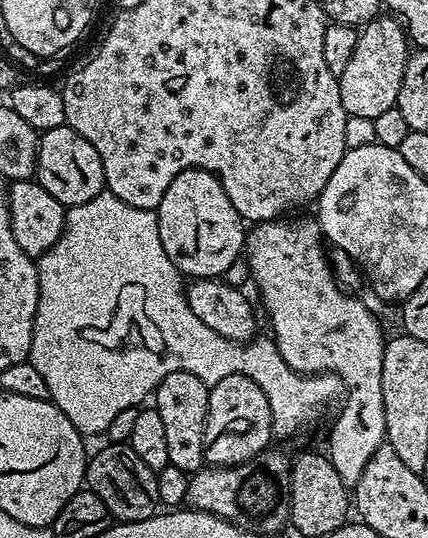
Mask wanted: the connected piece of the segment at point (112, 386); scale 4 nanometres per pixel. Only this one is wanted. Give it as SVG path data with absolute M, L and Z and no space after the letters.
M107 189L101 191L98 197L86 201L82 205L67 208L64 216L64 231L58 237L56 244L45 255L39 256L36 272L40 282L40 296L38 297L38 309L34 317L30 362L34 365L34 369L38 369L38 373L42 373L42 381L46 381L48 399L62 413L66 413L66 417L79 429L81 436L100 435L103 431L110 430L112 422L123 411L129 410L128 412L131 412L133 409L139 408L143 404L140 402L147 395L149 398L165 377L170 373L178 373L179 371L194 373L198 377L198 381L209 385L222 381L222 377L230 377L231 375L250 377L250 381L254 381L258 385L258 389L262 389L262 393L266 393L266 401L270 405L270 413L272 414L273 436L280 438L281 435L284 439L298 434L299 431L306 430L307 427L314 426L323 417L324 410L339 395L341 398L342 384L338 376L327 373L323 375L301 375L300 372L290 369L290 365L282 359L282 353L278 353L275 339L257 337L247 343L235 343L226 337L222 337L222 333L214 333L214 329L209 329L206 325L202 325L202 321L198 321L198 317L194 317L194 313L188 304L185 276L181 275L174 265L174 261L170 261L170 257L166 257L166 249L162 249L162 237L158 233L158 221L156 220L155 211L147 211L146 209L138 209L134 205L126 205L118 196L113 195Z

